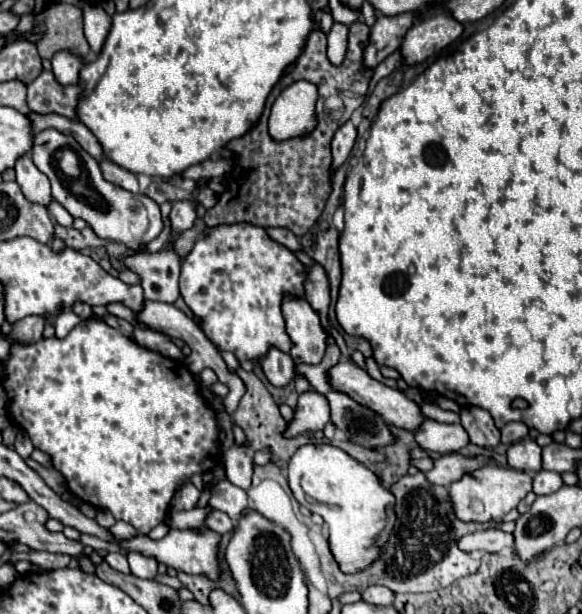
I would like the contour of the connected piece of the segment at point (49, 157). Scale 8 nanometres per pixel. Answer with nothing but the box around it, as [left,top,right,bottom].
[32,129,164,249]

